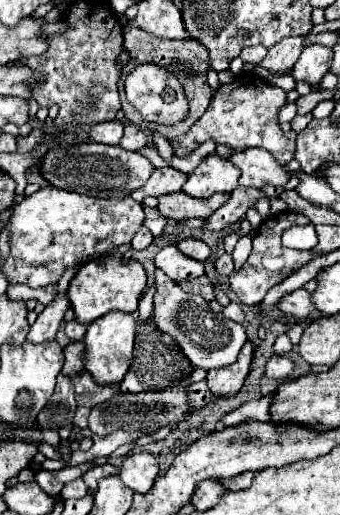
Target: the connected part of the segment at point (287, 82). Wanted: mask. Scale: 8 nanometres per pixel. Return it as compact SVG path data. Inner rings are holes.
M264 73L264 77L266 77L272 85L276 85L276 87L280 87L280 89L284 89L284 91L296 89L296 83L294 83L292 77L286 77L286 75L282 75L282 77L272 77L270 73Z

